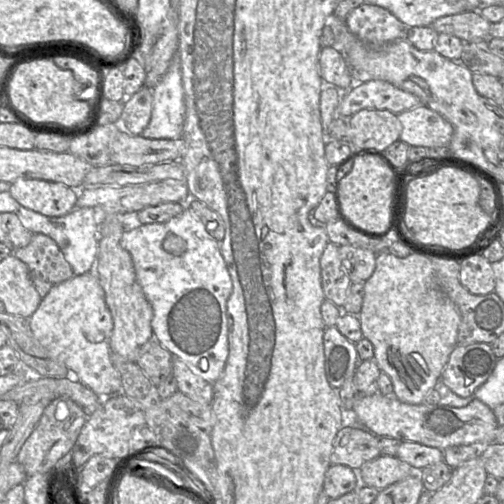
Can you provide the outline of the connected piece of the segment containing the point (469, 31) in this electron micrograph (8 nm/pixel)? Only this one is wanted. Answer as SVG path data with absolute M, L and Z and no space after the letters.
M463 11L436 19L430 26L437 33L446 33L461 41L480 41L490 38L490 24L479 11Z

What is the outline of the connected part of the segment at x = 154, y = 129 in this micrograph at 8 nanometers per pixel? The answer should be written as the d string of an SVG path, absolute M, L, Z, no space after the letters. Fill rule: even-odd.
M179 54L153 89L151 119L141 135L151 139L182 139L186 104Z

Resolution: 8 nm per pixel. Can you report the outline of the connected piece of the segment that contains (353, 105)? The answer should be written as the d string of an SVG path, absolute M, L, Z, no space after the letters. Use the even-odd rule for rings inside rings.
M389 82L354 83L338 106L338 115L351 117L363 109L388 110L395 115L423 105L420 99Z

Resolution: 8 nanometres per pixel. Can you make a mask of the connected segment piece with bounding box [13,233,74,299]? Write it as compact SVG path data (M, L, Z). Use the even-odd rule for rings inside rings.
M33 234L29 244L13 250L13 255L27 265L33 285L42 299L54 285L74 276L59 246L47 235Z

